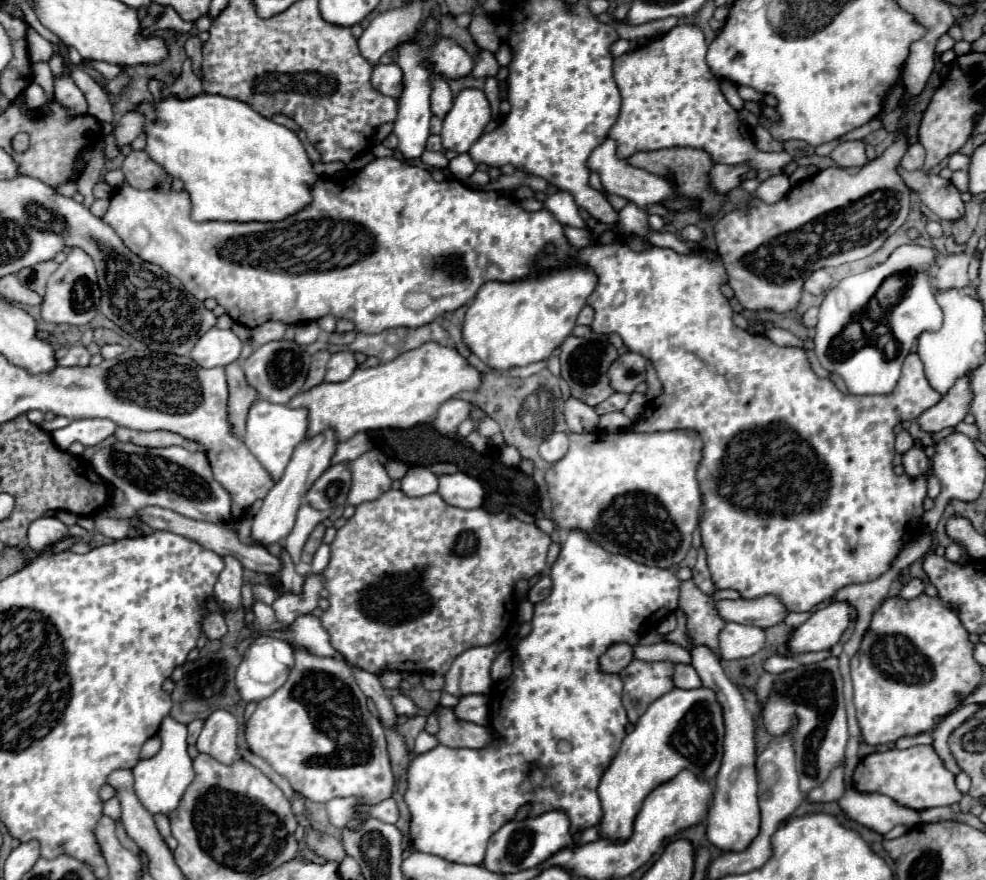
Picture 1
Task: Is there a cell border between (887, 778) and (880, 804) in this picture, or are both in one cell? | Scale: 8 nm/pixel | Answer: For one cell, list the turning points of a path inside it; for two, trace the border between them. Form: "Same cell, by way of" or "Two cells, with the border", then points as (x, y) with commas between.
Two cells, with the border (851, 787), (863, 793), (882, 793), (883, 795), (888, 795), (890, 798), (901, 803), (902, 806), (911, 807), (911, 809), (920, 812)

